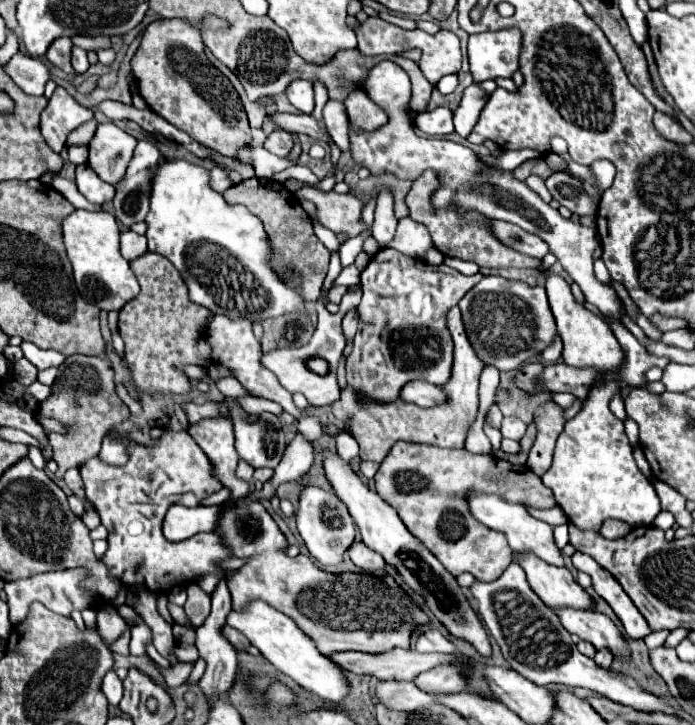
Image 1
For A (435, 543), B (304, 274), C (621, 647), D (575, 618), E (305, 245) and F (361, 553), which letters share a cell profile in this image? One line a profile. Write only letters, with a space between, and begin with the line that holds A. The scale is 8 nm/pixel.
A
B E
C D
F

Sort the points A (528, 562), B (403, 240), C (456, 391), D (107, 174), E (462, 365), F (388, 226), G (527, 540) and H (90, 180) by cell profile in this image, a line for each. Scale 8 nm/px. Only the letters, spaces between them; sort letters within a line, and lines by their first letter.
A
B
C E
D
F
G
H

